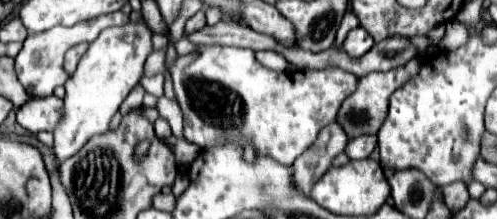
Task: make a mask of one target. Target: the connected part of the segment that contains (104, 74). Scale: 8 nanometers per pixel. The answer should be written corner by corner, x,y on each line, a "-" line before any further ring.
129,22
127,26
105,28
95,42
89,44
89,50
81,58
75,74
65,82
65,106
61,110
61,122
53,130
55,136
55,156
59,162
75,156
95,134
105,134
109,122
119,110
127,94
137,86
143,76
143,64
149,52
153,50
151,32
143,24

